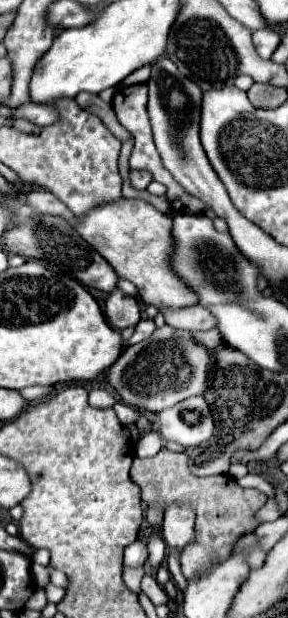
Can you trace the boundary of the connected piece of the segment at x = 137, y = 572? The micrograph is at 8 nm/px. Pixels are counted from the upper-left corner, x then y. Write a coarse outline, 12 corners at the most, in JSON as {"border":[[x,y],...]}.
{"border":[[123,567],[123,581],[133,591],[141,591],[143,569]]}

